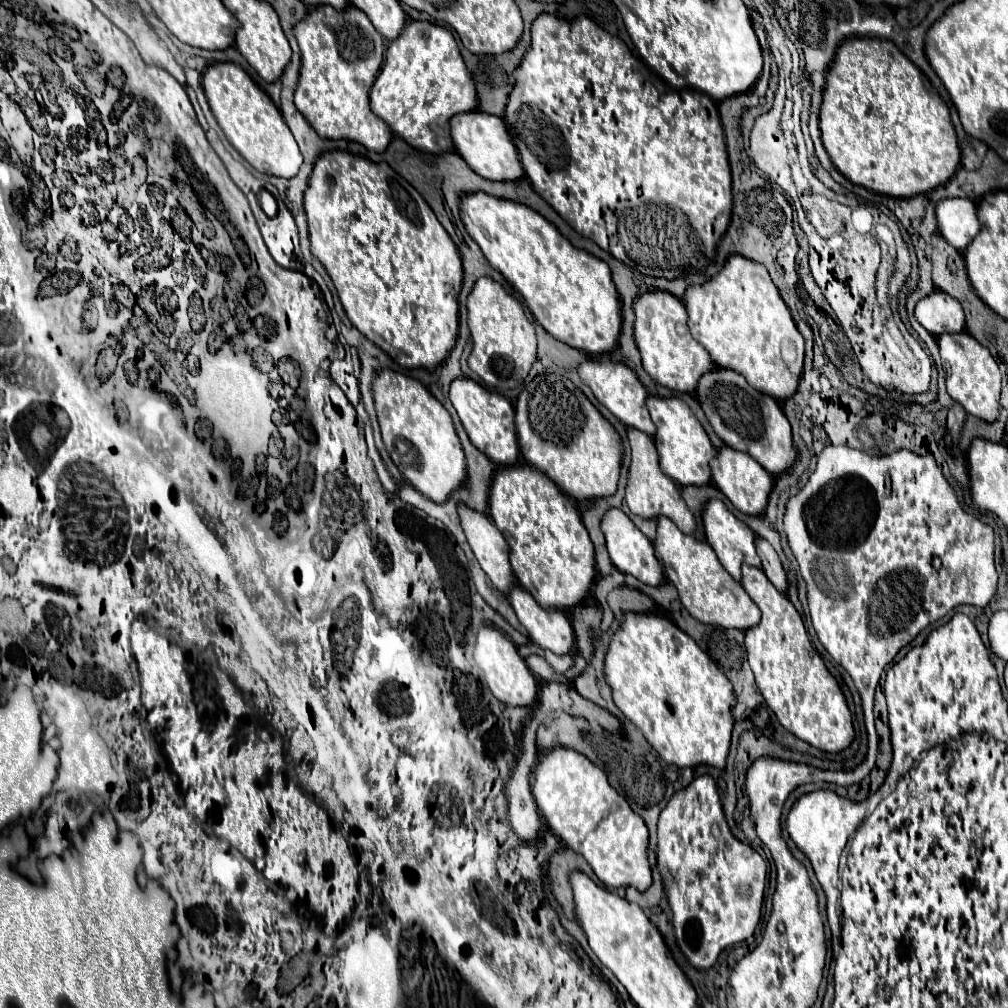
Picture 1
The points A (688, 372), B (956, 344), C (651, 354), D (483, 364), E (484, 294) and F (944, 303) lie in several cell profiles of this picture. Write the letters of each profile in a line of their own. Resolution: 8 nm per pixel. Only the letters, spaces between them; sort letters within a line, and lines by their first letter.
A C
B
D E
F

